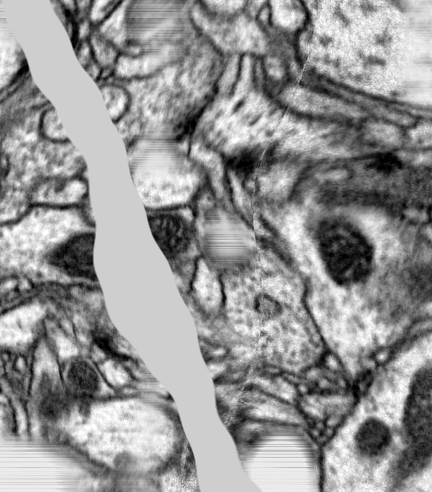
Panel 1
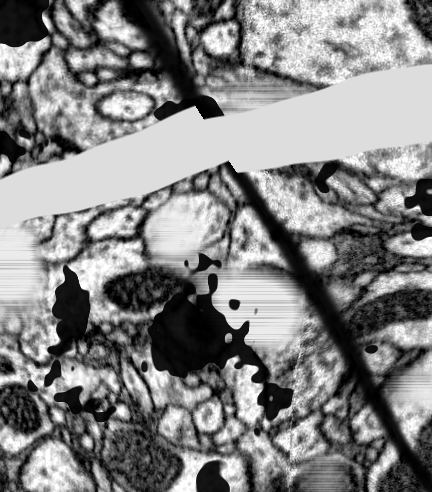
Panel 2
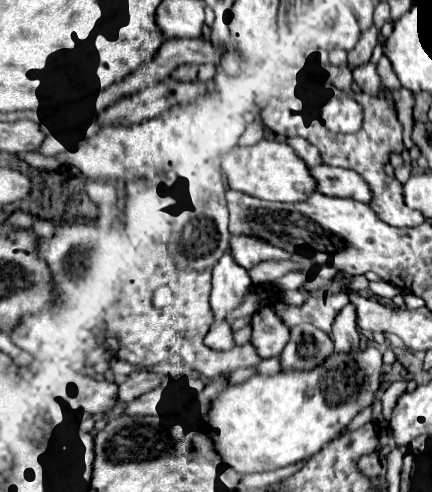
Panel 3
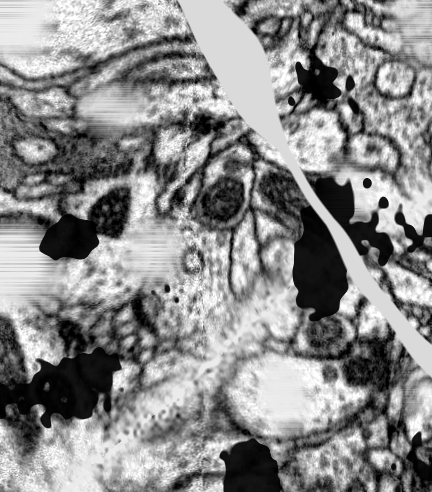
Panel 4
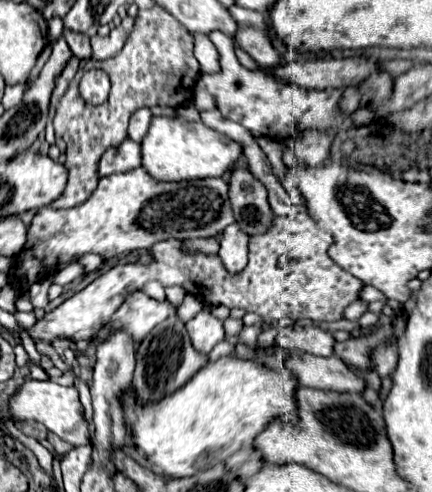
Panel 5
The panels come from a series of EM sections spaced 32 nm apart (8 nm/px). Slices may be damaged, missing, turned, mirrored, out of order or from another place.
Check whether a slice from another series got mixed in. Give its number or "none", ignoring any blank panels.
none

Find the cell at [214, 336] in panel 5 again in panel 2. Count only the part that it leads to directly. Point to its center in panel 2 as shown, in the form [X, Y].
[209, 418]

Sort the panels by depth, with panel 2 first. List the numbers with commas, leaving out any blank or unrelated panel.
2, 3, 4, 1, 5

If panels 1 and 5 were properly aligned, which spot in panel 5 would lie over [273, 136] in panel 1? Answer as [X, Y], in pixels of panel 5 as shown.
[293, 115]

